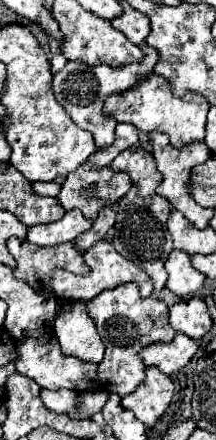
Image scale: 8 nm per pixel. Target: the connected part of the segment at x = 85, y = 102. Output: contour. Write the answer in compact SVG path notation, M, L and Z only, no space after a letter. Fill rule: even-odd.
M147 45L145 47L145 59L133 65L127 65L123 68L105 67L99 65L97 69L89 69L87 65L81 63L67 63L55 77L53 77L53 89L55 89L55 97L57 101L63 105L63 109L67 111L67 115L83 129L91 131L95 137L97 147L105 147L113 143L113 131L115 131L117 121L107 117L103 111L105 97L113 95L113 93L123 93L125 89L133 87L141 77L147 77L153 73L153 65L157 63L157 55L151 53L151 49Z

